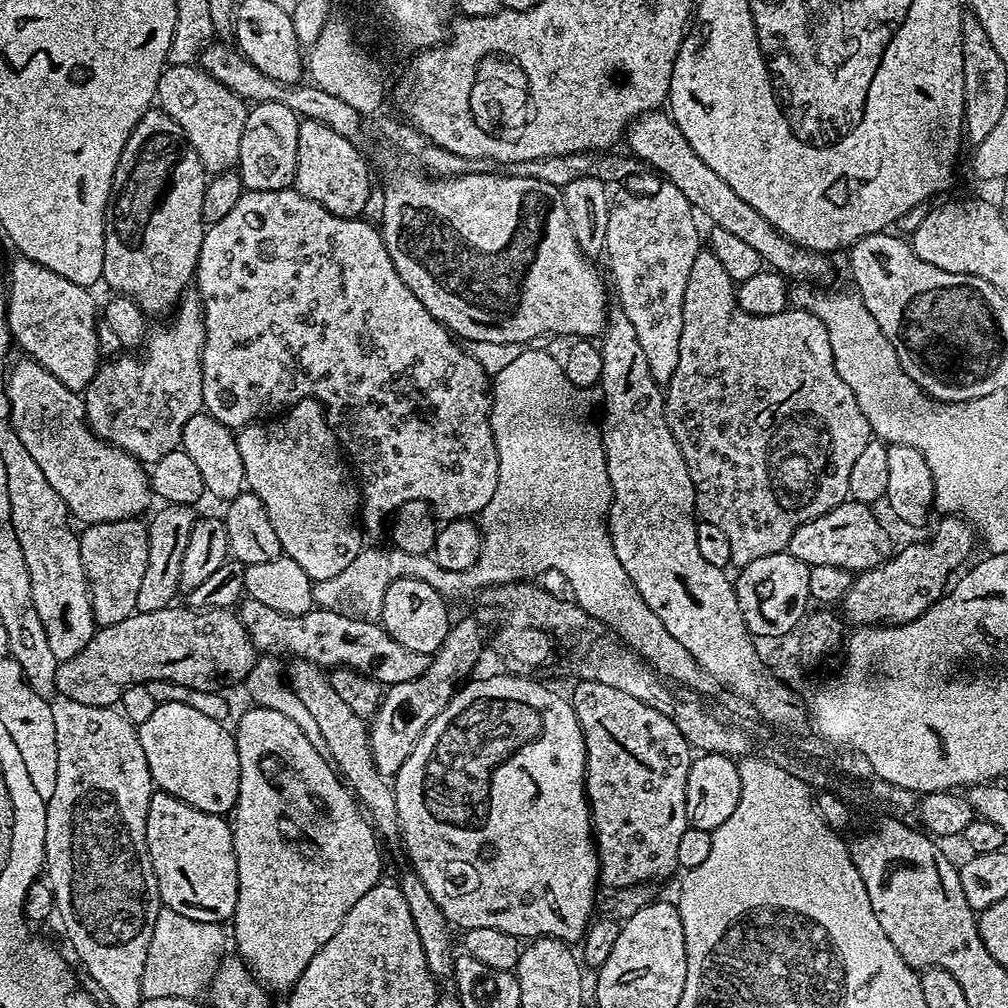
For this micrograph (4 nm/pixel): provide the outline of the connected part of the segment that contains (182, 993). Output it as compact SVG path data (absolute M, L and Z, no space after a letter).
M162 906L154 922L151 946L142 972L144 999L186 997L195 999L211 985L224 950L225 929L216 923L198 922L170 907Z

